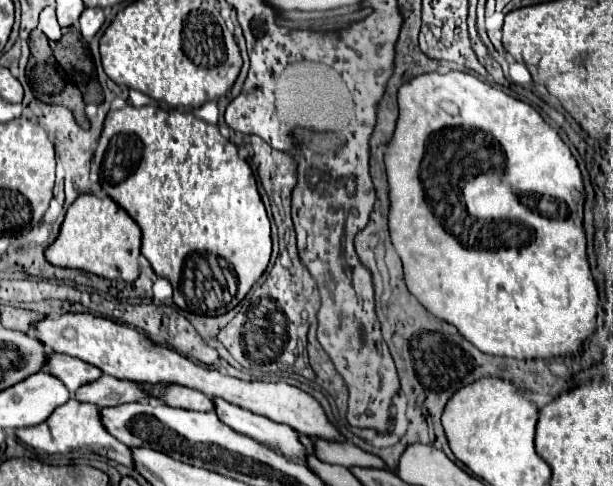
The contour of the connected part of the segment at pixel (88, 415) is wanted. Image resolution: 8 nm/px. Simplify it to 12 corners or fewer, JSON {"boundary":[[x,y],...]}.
{"boundary":[[67,401],[43,425],[17,431],[45,453],[97,453],[135,467],[95,403]]}

